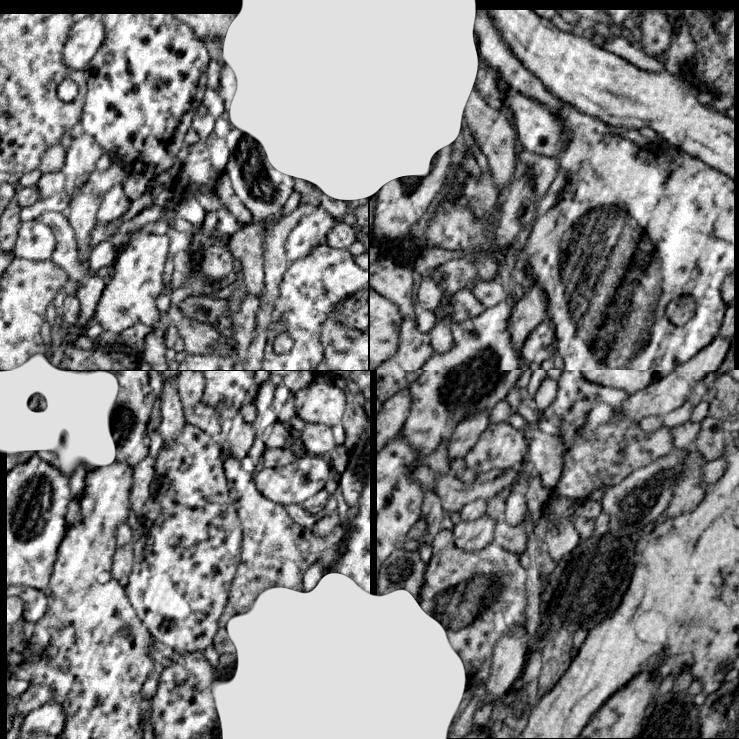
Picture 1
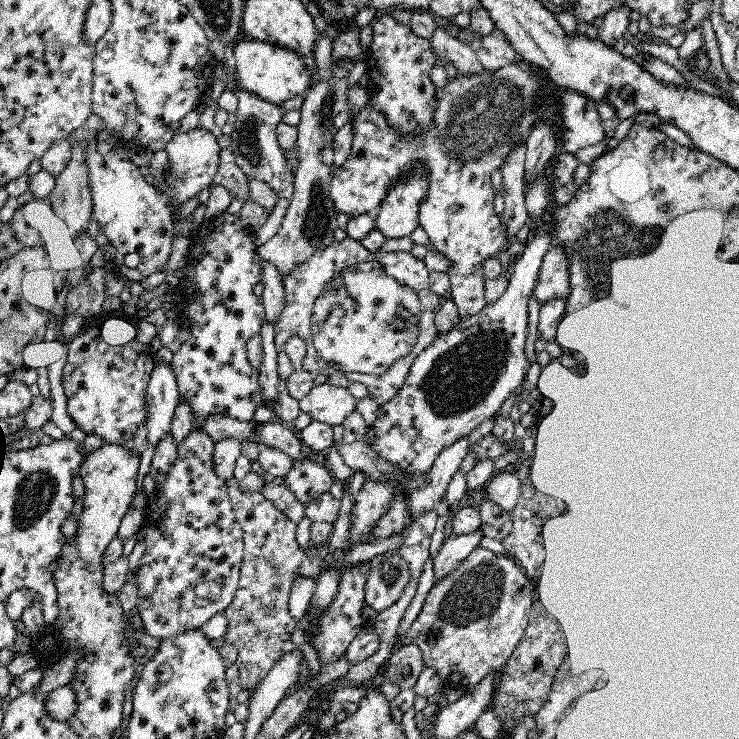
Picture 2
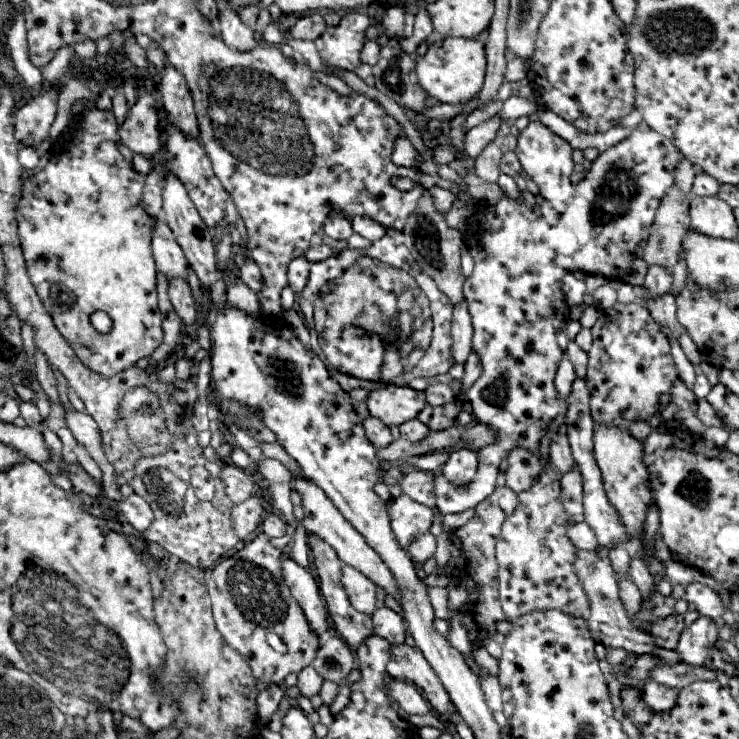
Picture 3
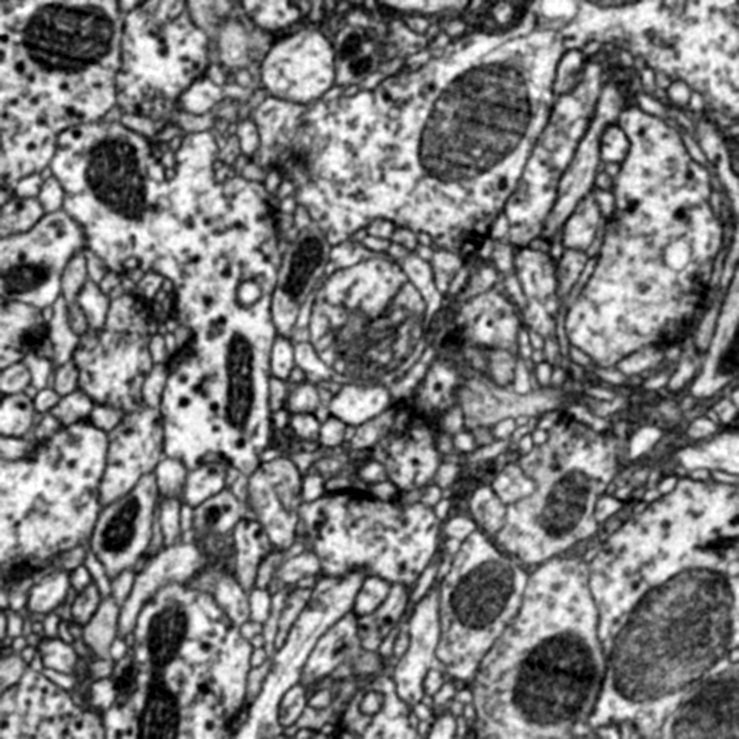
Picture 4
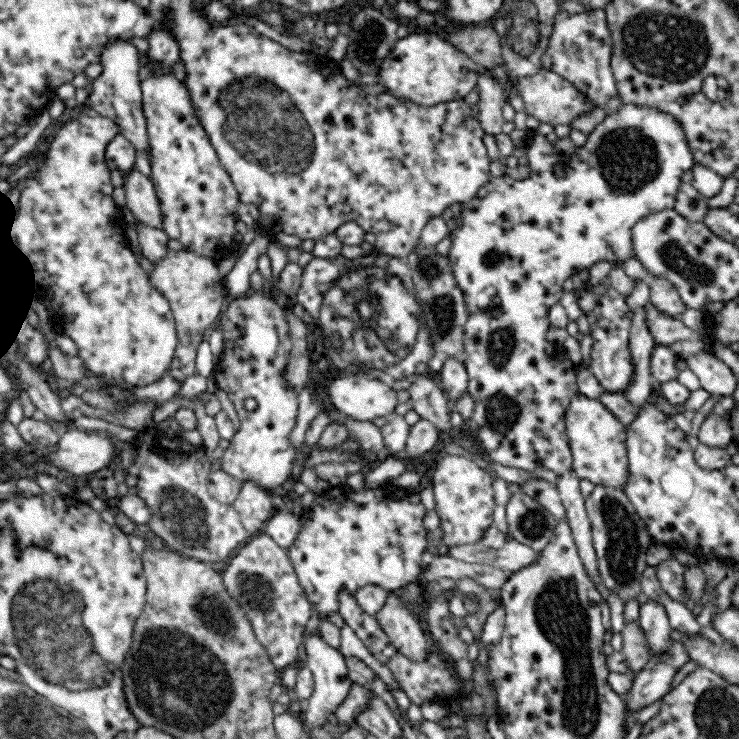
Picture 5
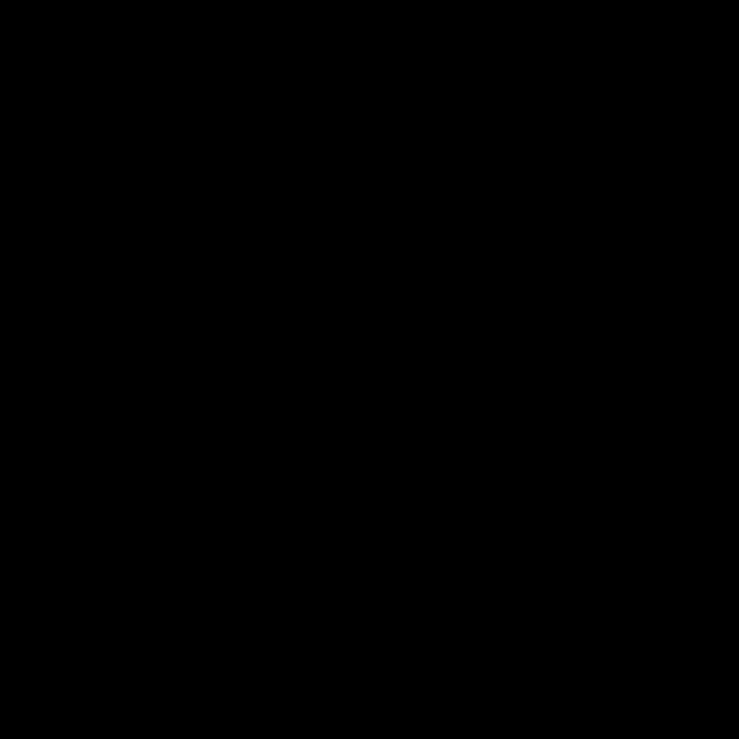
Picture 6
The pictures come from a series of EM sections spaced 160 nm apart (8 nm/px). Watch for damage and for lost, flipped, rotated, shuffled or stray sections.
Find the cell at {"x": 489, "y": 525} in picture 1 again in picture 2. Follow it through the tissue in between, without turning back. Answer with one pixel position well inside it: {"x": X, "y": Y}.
{"x": 455, "y": 550}

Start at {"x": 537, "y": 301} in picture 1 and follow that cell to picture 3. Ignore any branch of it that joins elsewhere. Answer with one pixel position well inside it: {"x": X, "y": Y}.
{"x": 169, "y": 259}

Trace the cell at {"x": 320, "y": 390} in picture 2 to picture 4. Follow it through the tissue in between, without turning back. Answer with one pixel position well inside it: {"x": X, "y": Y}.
{"x": 354, "y": 405}

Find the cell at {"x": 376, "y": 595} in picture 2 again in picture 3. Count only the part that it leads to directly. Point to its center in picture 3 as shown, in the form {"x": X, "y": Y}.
{"x": 362, "y": 592}

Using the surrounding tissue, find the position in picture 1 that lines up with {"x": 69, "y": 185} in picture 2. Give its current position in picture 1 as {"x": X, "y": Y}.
{"x": 67, "y": 199}

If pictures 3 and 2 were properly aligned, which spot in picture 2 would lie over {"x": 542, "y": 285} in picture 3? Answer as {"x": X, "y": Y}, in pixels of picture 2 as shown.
{"x": 196, "y": 285}

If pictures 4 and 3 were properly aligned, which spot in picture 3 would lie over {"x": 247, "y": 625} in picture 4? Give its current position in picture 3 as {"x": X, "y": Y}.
{"x": 491, "y": 625}

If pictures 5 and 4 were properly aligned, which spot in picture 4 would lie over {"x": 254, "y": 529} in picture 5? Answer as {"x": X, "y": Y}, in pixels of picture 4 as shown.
{"x": 484, "y": 529}

